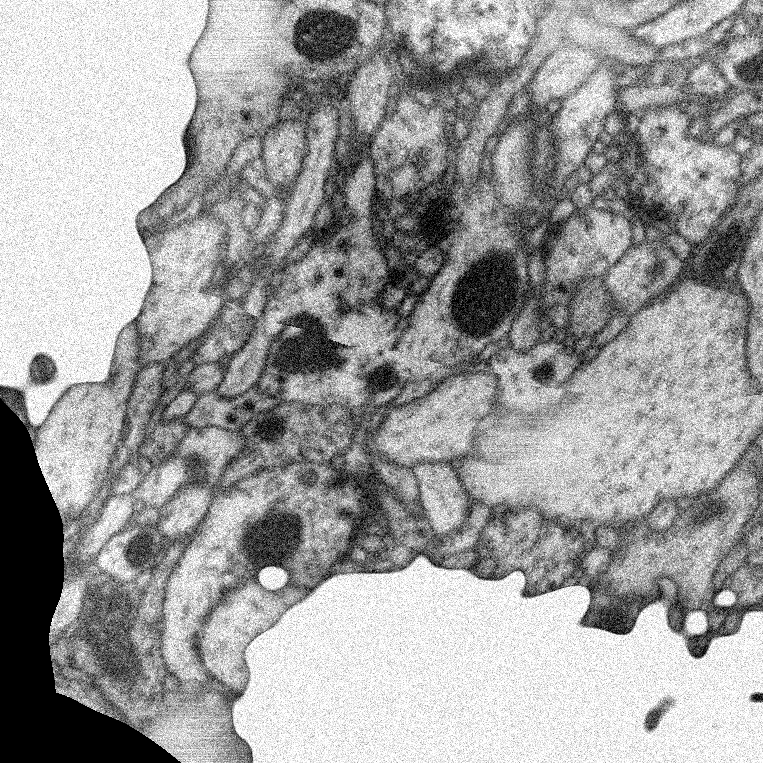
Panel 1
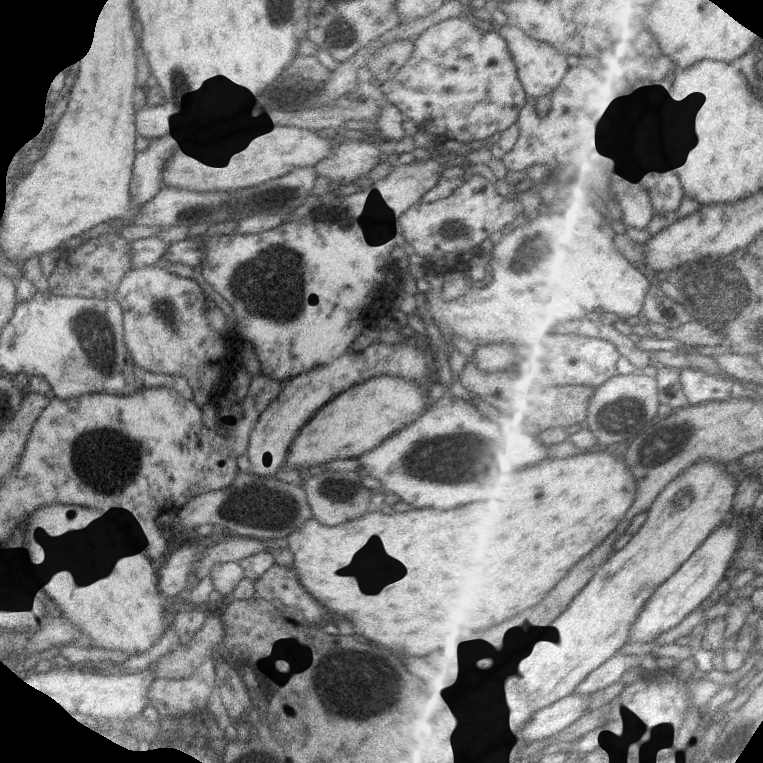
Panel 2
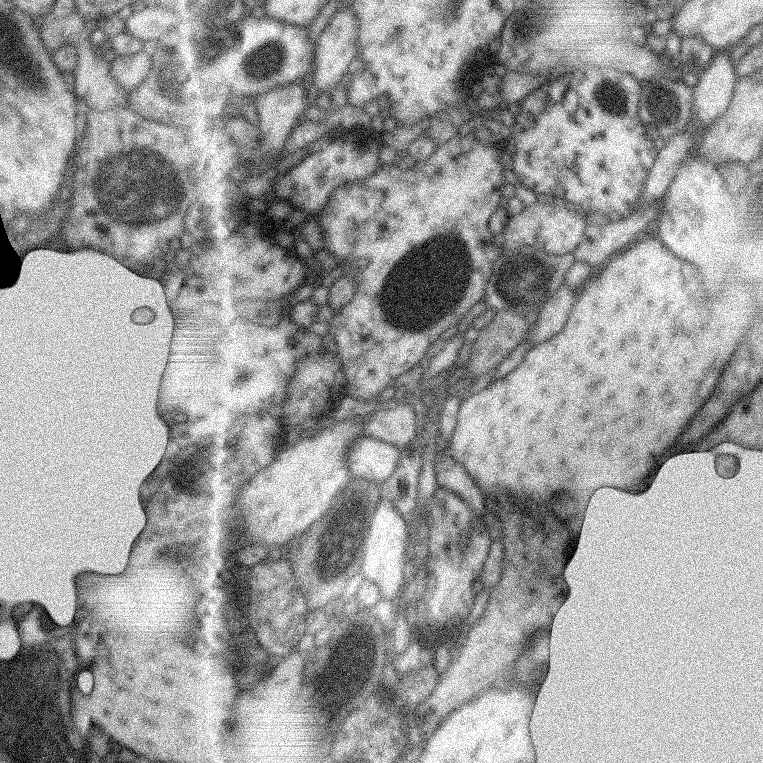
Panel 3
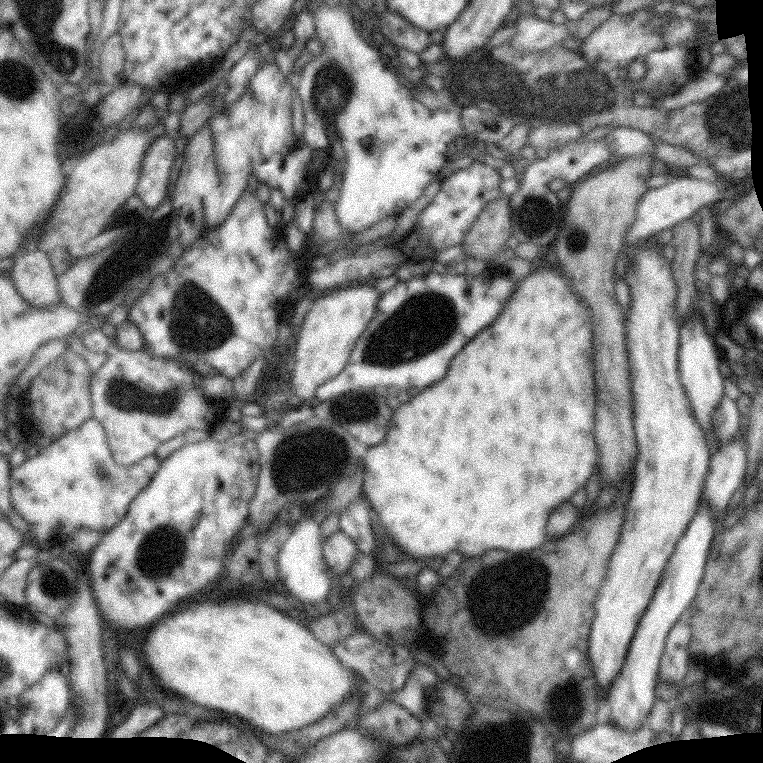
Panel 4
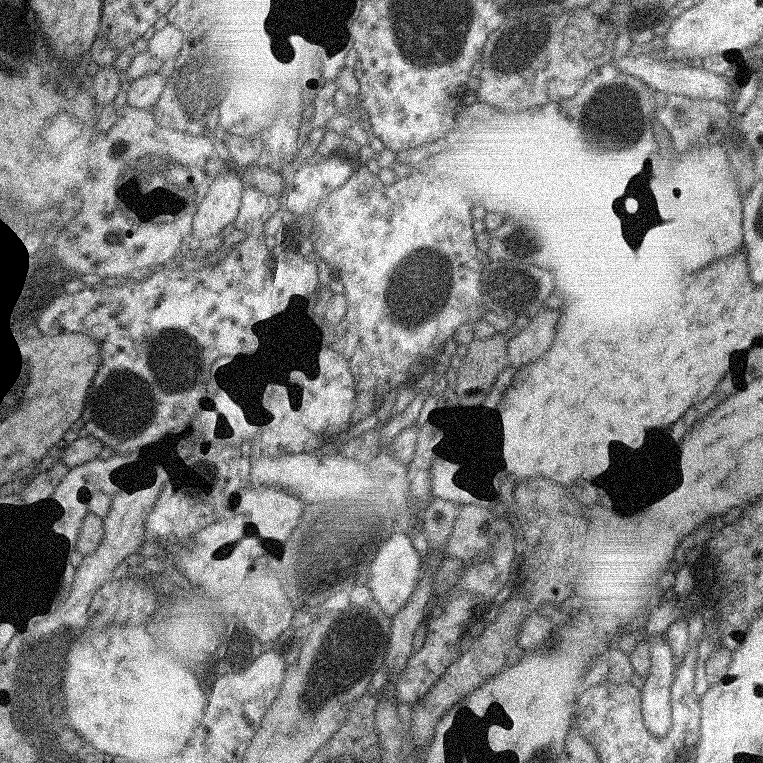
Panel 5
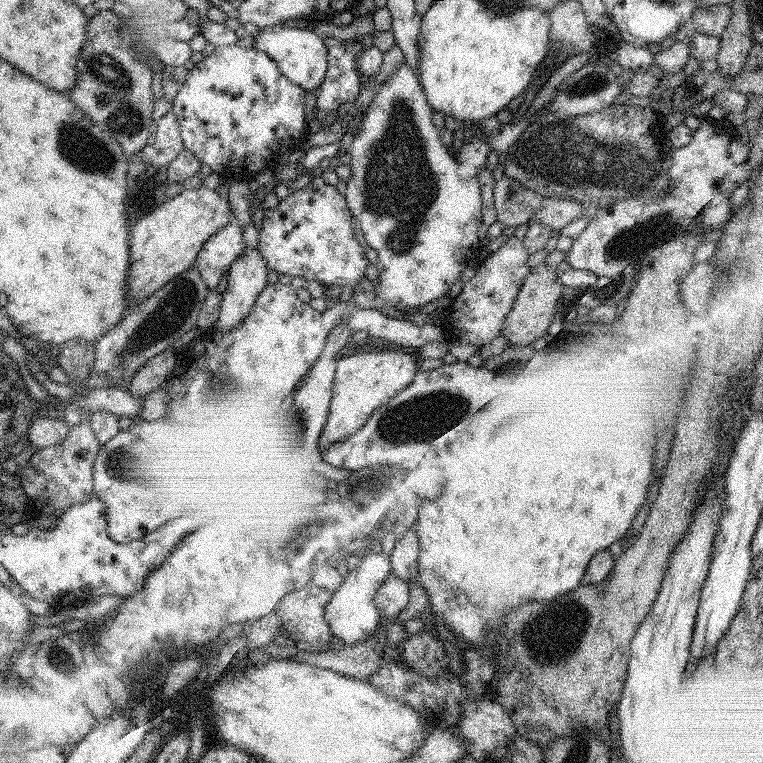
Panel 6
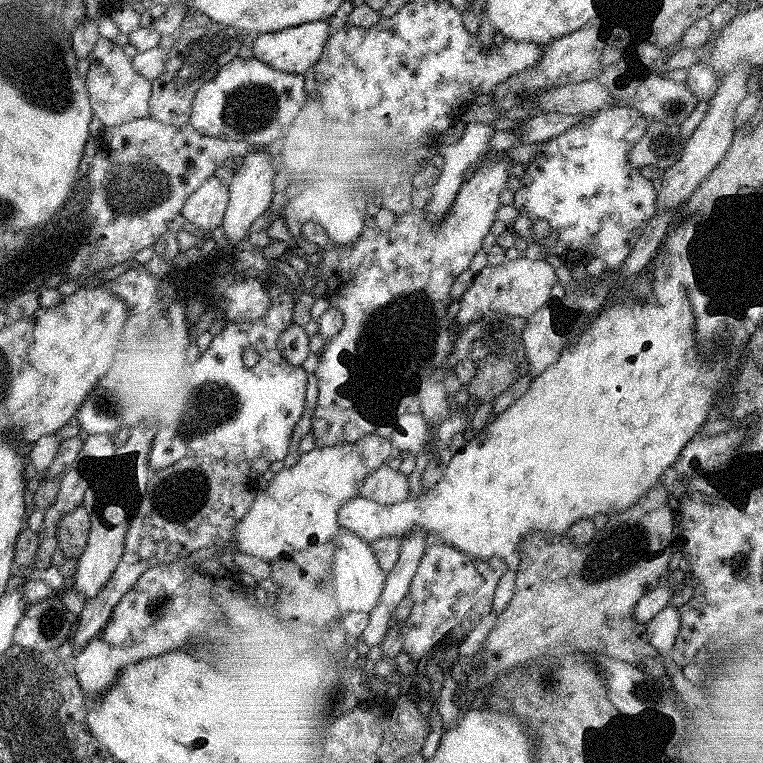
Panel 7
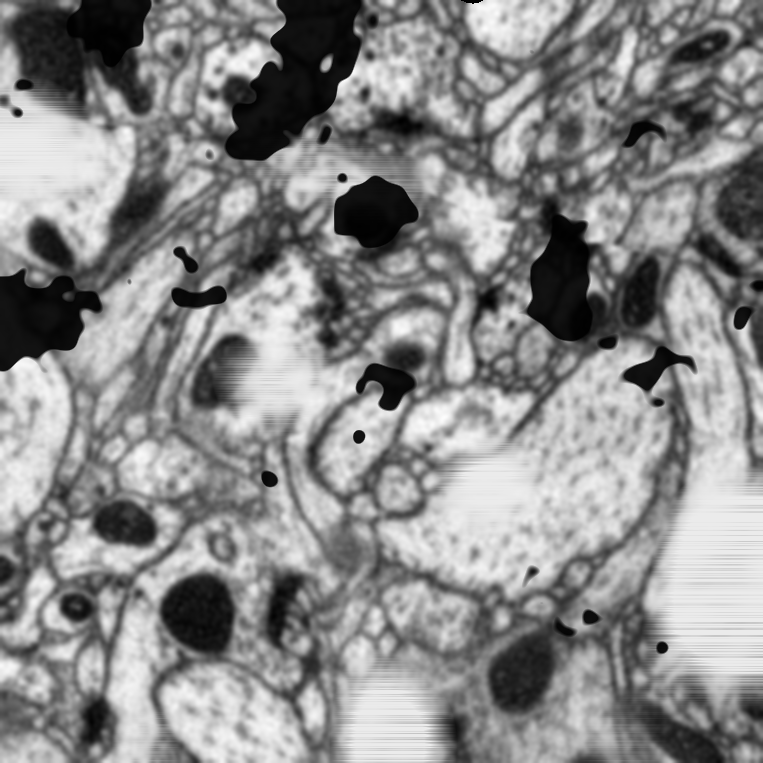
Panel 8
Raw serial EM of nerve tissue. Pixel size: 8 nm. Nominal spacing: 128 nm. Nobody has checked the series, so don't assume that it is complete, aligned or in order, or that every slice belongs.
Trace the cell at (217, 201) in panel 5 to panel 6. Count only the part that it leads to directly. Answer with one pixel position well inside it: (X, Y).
(220, 252)

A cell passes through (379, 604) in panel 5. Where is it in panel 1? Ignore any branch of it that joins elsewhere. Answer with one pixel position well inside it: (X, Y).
(445, 503)

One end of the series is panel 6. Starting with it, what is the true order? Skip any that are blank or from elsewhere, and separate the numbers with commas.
6, 4, 2, 8, 1, 7, 3, 5

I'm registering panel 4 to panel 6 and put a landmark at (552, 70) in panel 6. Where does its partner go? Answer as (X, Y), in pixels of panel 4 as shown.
(479, 14)

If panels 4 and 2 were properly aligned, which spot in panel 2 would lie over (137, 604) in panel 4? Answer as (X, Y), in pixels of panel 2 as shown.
(58, 482)

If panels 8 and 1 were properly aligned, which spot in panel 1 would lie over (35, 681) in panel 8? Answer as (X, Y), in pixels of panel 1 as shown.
(87, 638)

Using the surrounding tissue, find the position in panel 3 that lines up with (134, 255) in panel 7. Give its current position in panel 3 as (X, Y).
(142, 269)

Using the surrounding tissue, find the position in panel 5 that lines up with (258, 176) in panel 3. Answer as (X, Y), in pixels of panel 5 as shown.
(265, 225)

